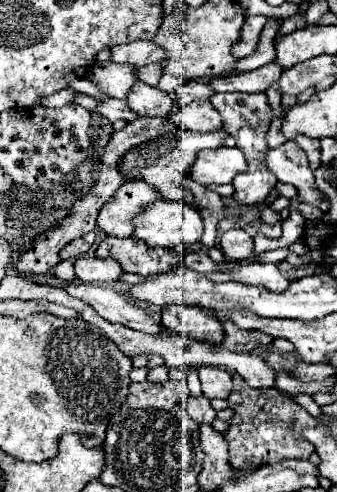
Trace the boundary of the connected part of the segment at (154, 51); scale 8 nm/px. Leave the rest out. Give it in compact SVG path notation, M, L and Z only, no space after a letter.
M134 40L112 48L112 62L118 62L118 64L128 62L132 66L146 66L152 62L160 64L164 58L166 58L164 48L152 40Z

